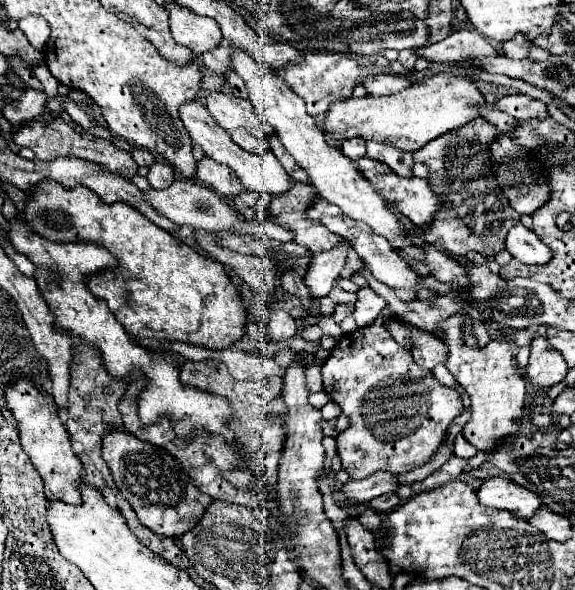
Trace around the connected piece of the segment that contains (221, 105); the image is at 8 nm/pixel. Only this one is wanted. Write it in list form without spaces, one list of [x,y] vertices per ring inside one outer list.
[[[210,91],[204,99],[204,107],[226,131],[246,127],[258,139],[268,139],[274,133],[272,127],[254,113],[254,105],[250,99],[236,99],[222,91]]]

